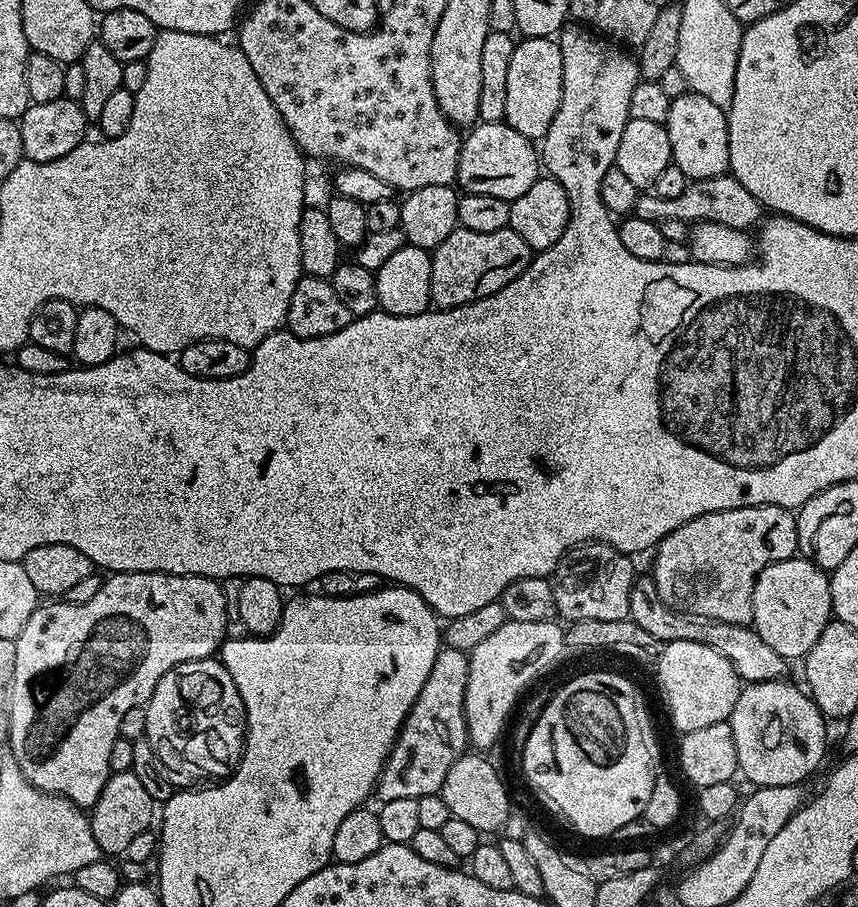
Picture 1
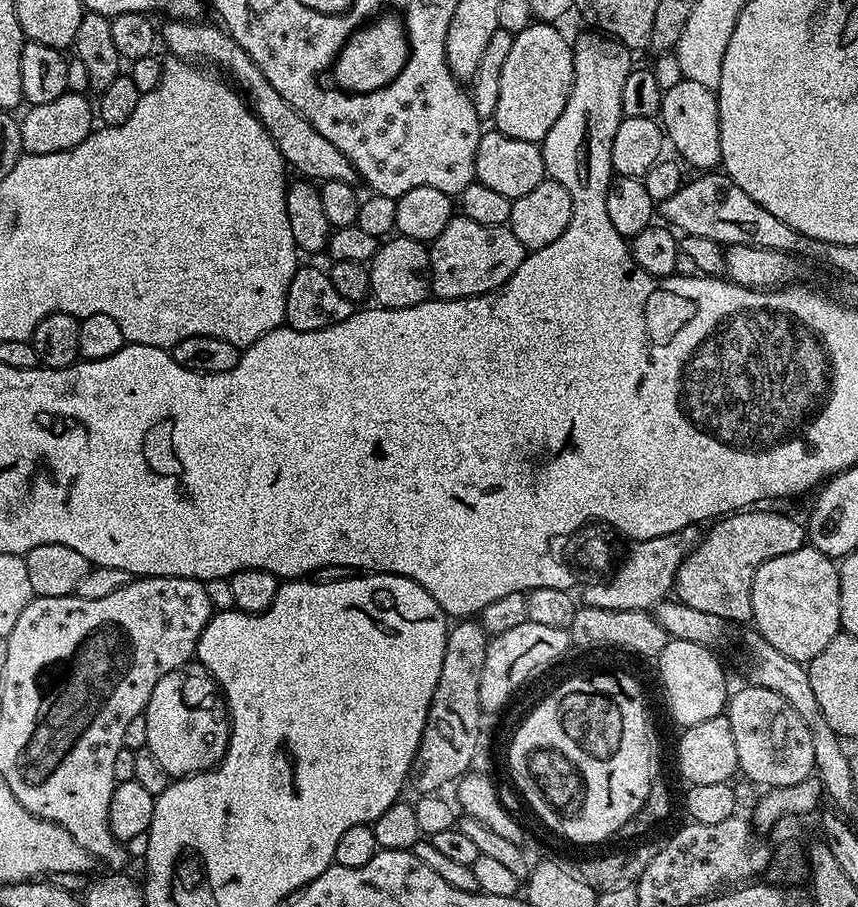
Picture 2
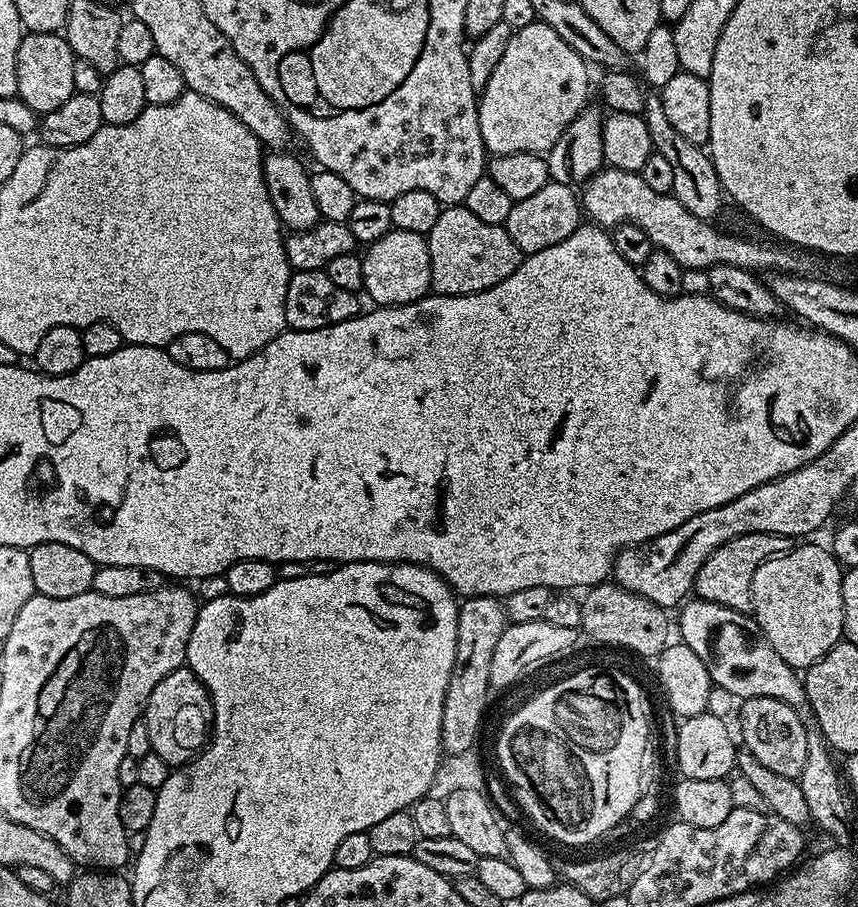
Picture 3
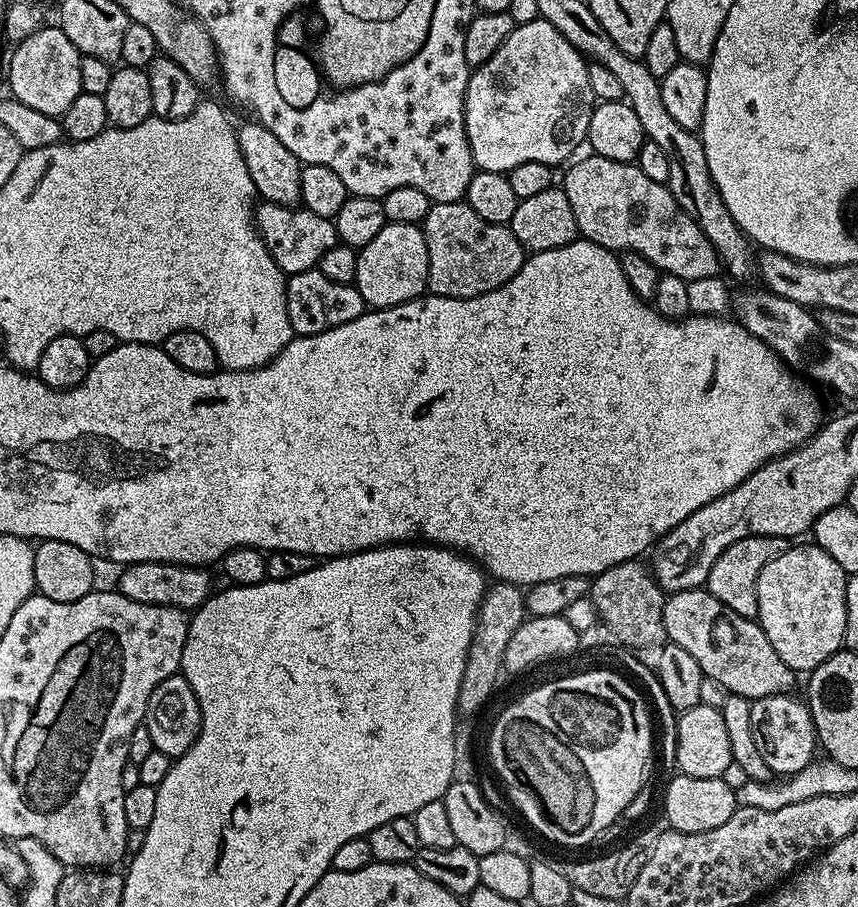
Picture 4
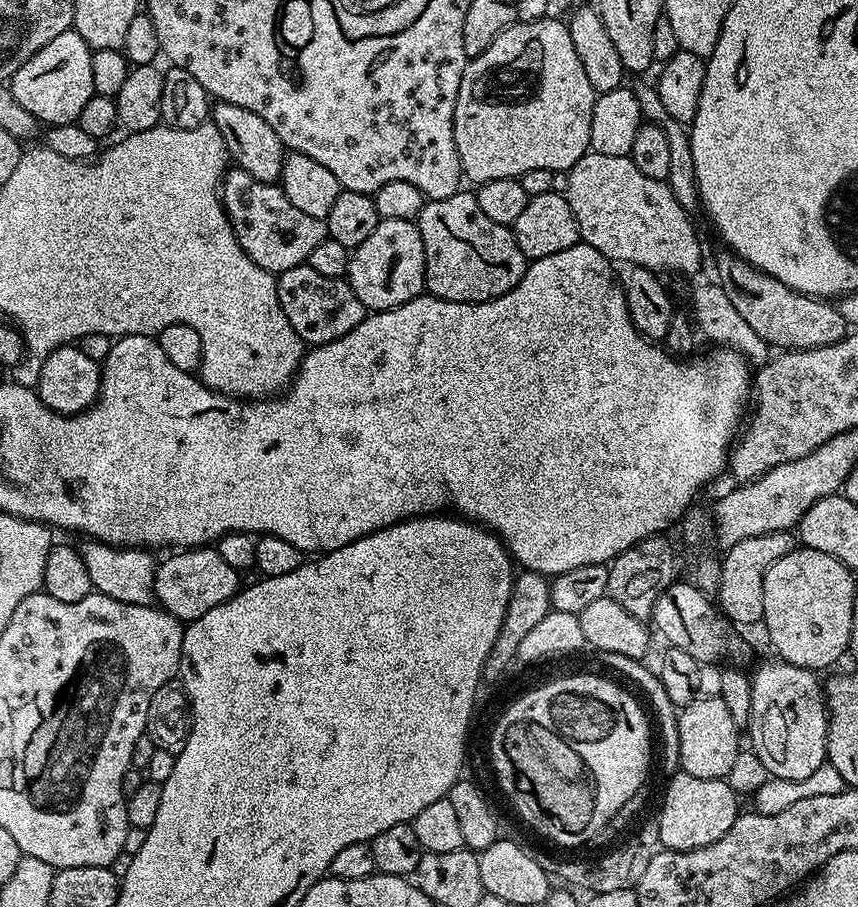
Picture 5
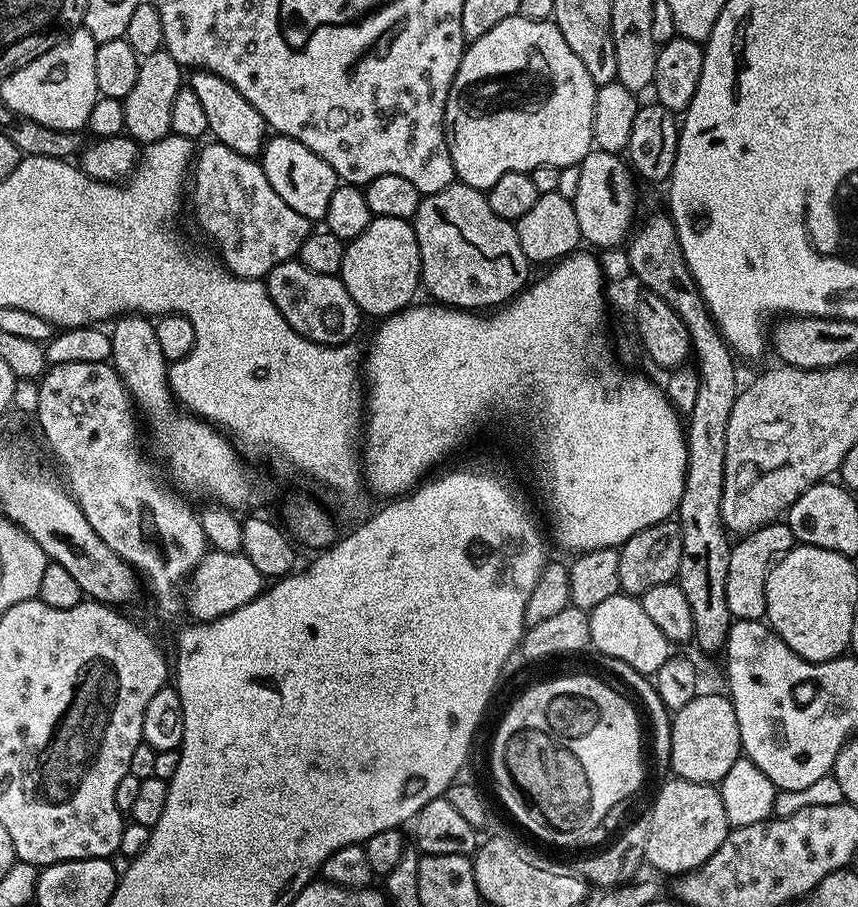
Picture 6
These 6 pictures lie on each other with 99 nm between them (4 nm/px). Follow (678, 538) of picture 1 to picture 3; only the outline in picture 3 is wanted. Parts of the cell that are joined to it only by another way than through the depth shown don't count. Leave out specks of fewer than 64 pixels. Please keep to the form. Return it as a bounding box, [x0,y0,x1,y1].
[695,534,794,612]

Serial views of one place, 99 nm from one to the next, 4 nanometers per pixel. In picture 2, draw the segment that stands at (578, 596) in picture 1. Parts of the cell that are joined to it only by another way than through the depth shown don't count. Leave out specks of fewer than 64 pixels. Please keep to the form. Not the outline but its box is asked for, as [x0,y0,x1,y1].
[580,527,702,610]

